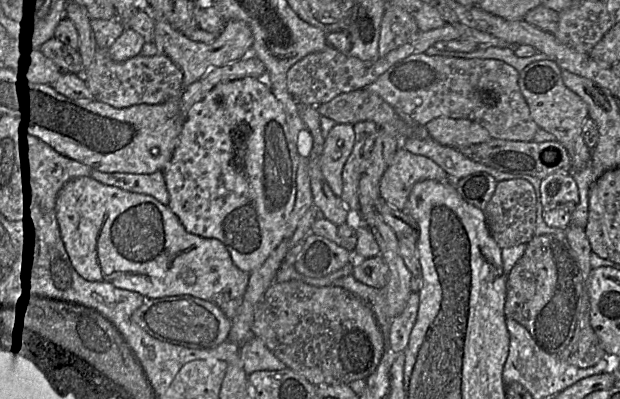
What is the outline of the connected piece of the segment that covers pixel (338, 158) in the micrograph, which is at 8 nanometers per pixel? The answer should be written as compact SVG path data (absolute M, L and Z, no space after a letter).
M337 124L325 139L320 168L332 192L340 197L343 191L342 170L355 143L351 124Z

